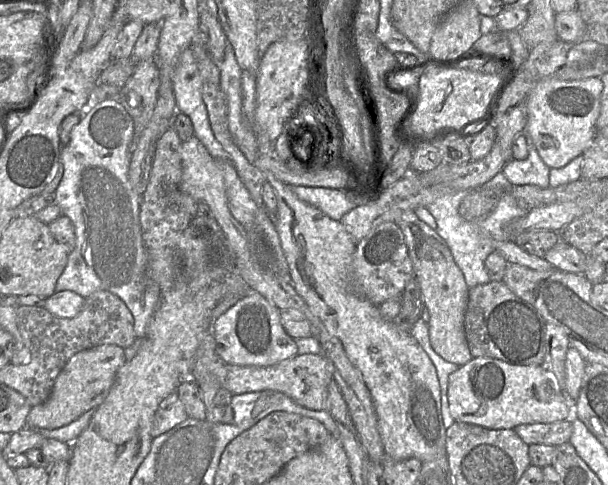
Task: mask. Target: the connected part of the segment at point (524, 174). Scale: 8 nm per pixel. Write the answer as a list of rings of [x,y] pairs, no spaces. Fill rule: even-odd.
[[[524,128],[528,146],[528,157],[525,160],[511,159],[503,167],[503,174],[513,186],[535,185],[541,188],[549,187],[550,168],[540,158],[531,137]]]

